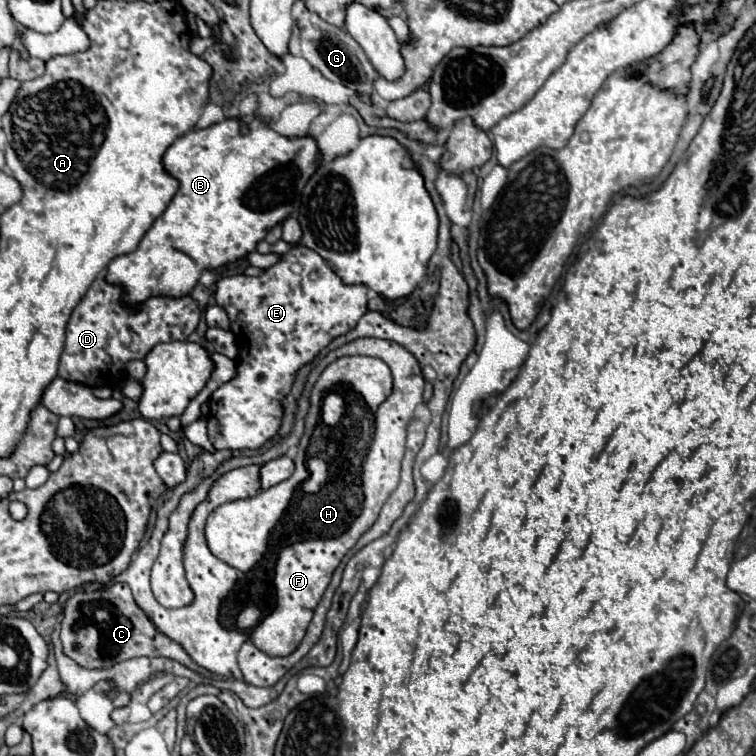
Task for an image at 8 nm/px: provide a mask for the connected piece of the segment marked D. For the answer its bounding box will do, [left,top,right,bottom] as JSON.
[58,278,200,388]

